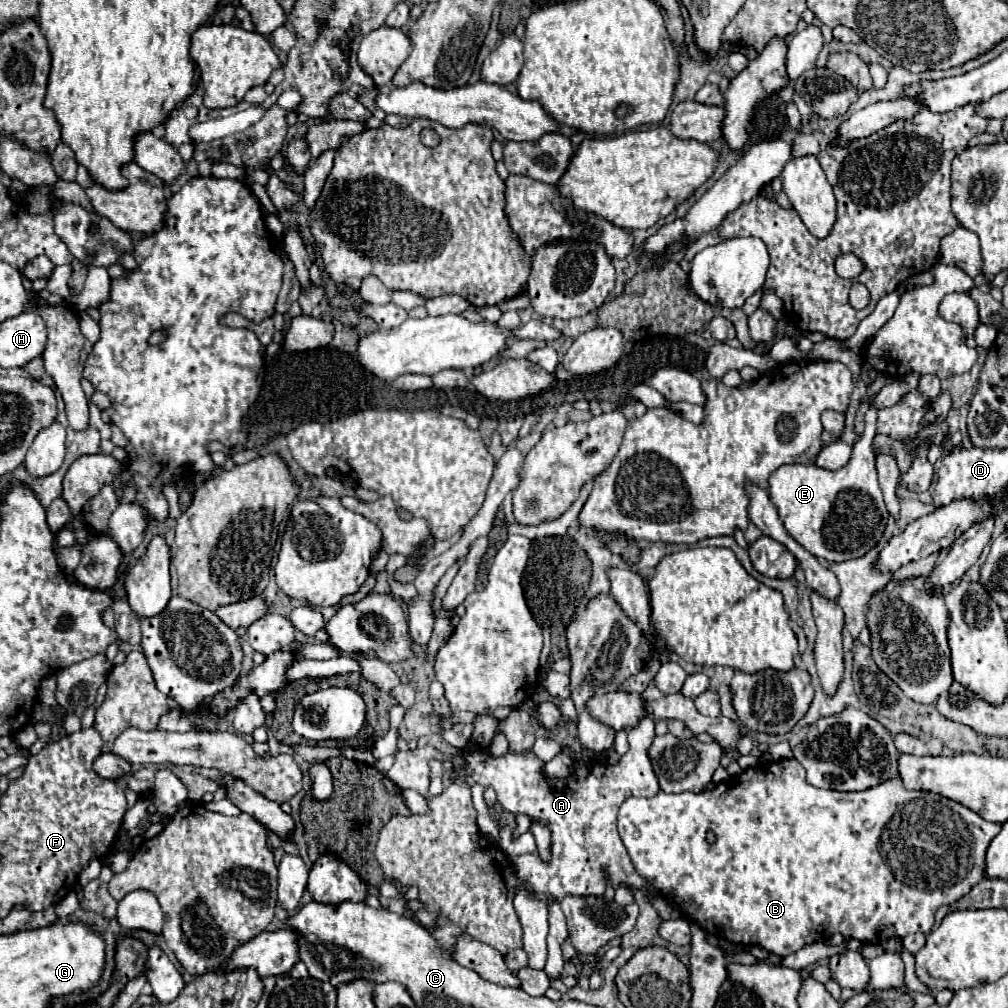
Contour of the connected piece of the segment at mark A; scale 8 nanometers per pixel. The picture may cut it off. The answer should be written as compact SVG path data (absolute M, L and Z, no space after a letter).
M645 716L641 724L629 734L629 752L621 756L617 764L597 762L589 766L587 776L577 778L573 772L565 778L555 778L545 772L545 762L539 760L531 750L519 754L509 750L503 756L491 756L487 748L477 748L473 752L457 752L449 756L439 748L425 744L413 750L399 750L395 754L395 764L387 772L401 790L415 790L428 797L431 784L429 760L449 760L453 764L453 780L465 782L469 786L481 784L491 786L497 792L499 804L513 816L529 816L531 820L547 826L551 830L551 860L543 862L539 854L521 854L509 858L513 872L523 886L517 888L513 906L521 920L525 940L523 948L529 952L529 966L543 968L547 960L547 908L549 900L561 902L565 896L603 896L607 888L607 878L611 878L613 888L625 884L629 890L645 892L649 882L635 870L629 854L617 834L617 810L629 796L655 796L661 788L651 766L649 746L653 744L655 730L653 720Z

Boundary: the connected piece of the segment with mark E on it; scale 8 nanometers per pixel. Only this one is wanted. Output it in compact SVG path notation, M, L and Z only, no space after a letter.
M867 410L865 414L865 434L855 442L849 462L839 470L823 470L815 464L789 464L781 466L773 476L769 478L769 498L779 510L779 516L783 518L783 524L787 532L811 554L817 558L823 558L827 562L845 562L865 556L871 548L877 546L881 540L885 526L887 526L887 506L883 502L883 492L877 480L877 468L875 468L875 454L871 450L871 442L875 436L875 422L877 412Z

